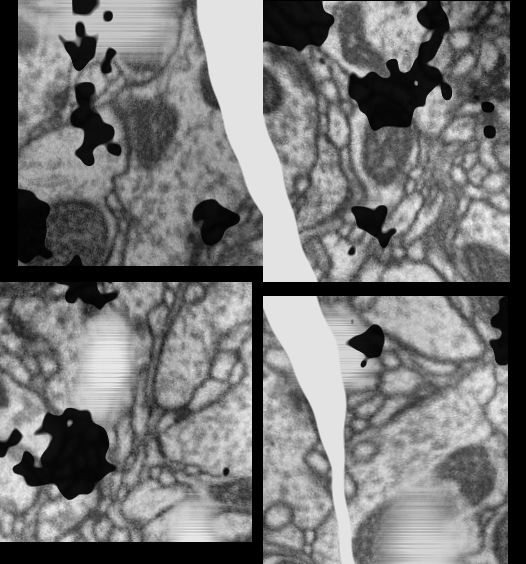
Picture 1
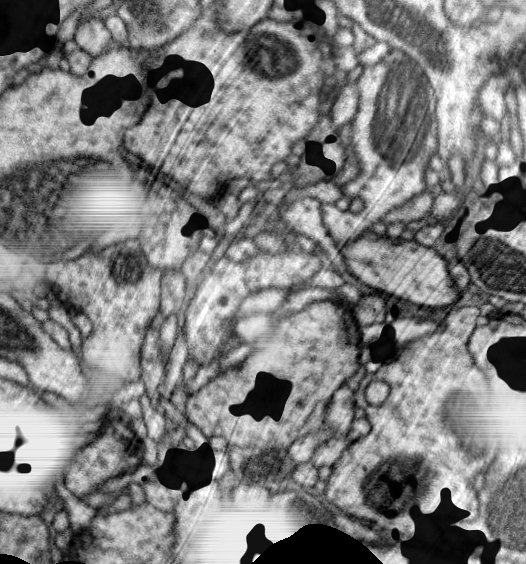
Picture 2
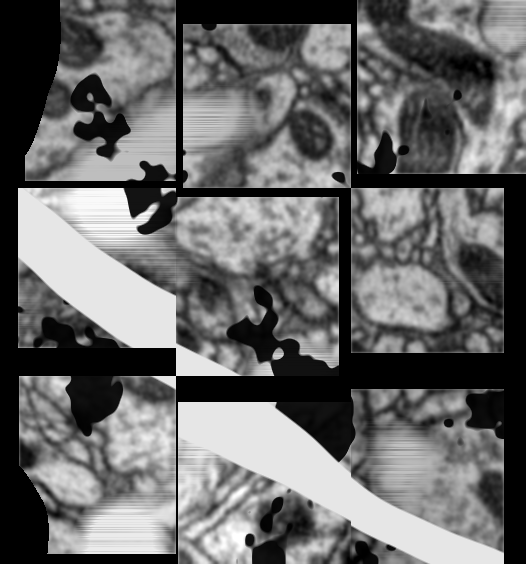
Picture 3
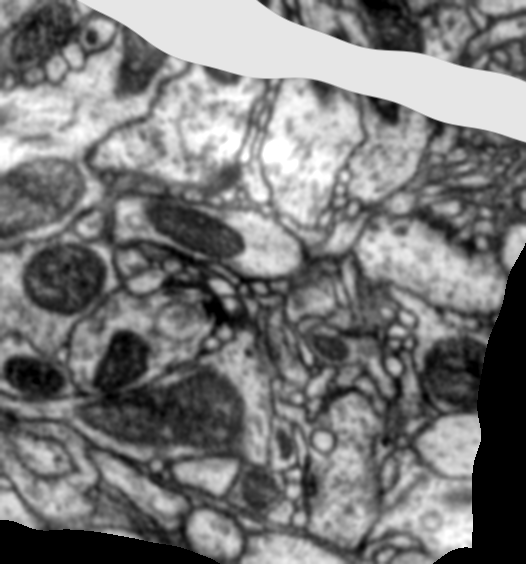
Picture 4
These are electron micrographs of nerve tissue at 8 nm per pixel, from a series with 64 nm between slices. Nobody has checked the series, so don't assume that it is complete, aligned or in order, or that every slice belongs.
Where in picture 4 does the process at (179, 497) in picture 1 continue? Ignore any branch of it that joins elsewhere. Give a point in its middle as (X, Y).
(215, 478)

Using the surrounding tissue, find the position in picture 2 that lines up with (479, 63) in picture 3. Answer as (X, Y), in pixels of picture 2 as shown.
(443, 31)

